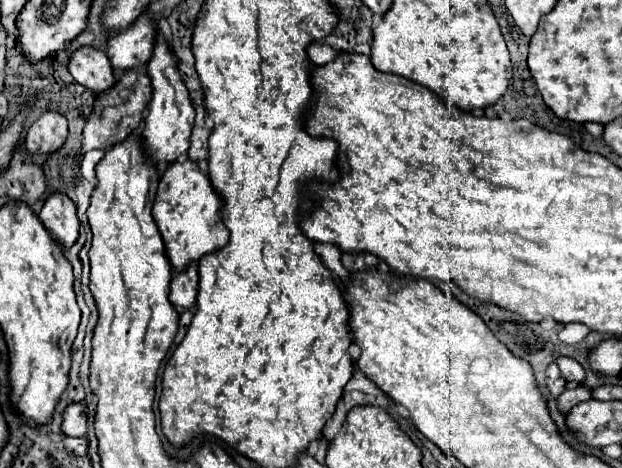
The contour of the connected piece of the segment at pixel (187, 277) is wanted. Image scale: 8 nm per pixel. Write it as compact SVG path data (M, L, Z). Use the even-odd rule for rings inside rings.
M191 160L169 164L159 180L155 202L153 202L153 218L161 232L161 238L165 242L165 254L173 266L175 278L171 282L171 304L175 308L191 310L195 306L197 298L197 260L205 254L221 250L229 242L229 232L221 224L221 210L223 202L219 194L211 188L209 178L203 176L197 168L197 164L191 164ZM189 266L189 268L187 268ZM187 268L187 270L185 270ZM185 270L185 272L183 272Z

